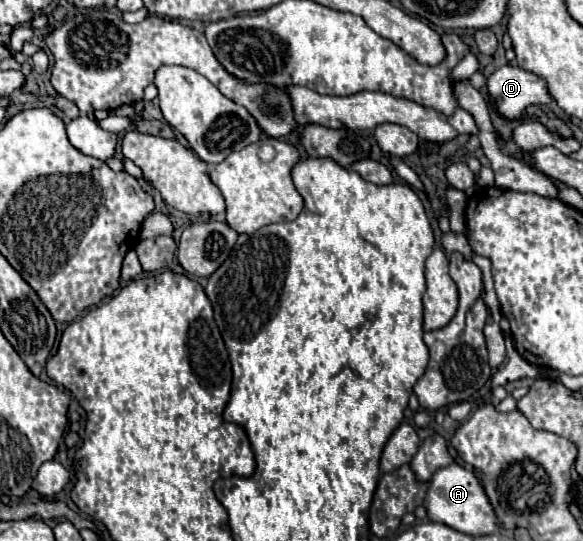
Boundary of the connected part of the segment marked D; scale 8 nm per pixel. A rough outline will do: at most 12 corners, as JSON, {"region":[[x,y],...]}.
{"region":[[515,64],[497,68],[487,90],[497,112],[517,120],[549,104],[545,80]]}

